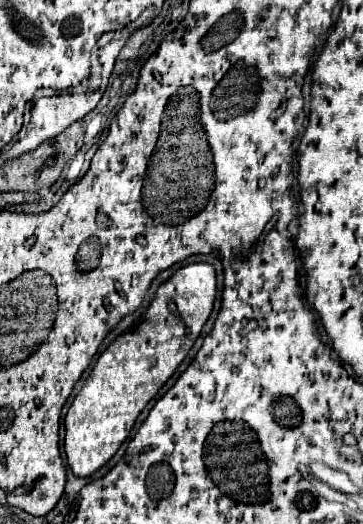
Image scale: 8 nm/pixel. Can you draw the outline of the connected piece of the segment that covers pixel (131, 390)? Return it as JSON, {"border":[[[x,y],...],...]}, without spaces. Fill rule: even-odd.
{"border":[[[194,263],[178,269],[156,289],[146,313],[142,315],[142,323],[136,329],[118,335],[98,357],[84,387],[66,413],[64,447],[68,465],[78,477],[92,475],[120,449],[140,411],[172,377],[198,339],[212,313],[214,297],[216,275],[212,265]]]}

